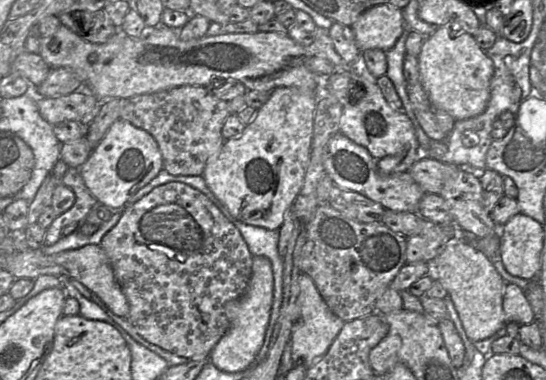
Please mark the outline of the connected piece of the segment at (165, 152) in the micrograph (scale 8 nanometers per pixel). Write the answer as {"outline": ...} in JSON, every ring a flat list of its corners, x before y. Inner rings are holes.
{"outline":[[191,85,173,87,152,94,123,98,122,109,120,111,120,119,146,130,155,138,162,154,163,168,174,176,202,175,207,161,219,151,225,142,222,136,222,127,229,115,227,101,214,97,205,87]]}

